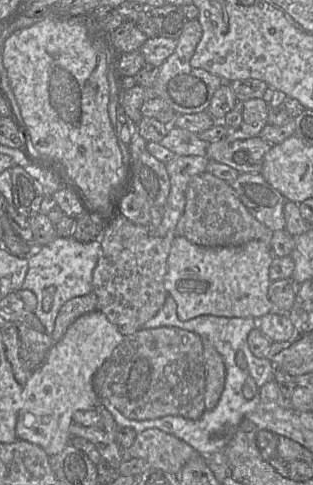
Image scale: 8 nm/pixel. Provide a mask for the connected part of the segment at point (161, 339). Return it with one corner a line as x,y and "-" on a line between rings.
175,327
138,330
124,336
96,371
92,384
99,399
108,400
128,419
145,421
181,416
197,420
206,411
202,339

